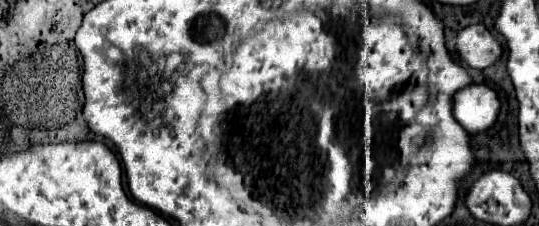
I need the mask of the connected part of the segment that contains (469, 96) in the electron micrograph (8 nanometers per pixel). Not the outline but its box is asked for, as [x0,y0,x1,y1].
[453,84,501,134]

